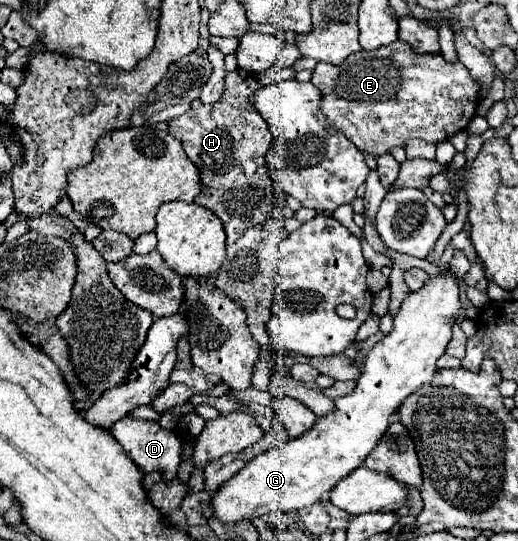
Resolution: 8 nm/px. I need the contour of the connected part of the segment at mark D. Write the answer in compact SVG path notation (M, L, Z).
M125 416L121 420L117 420L111 426L111 434L113 438L123 446L123 450L127 450L127 456L145 472L153 472L153 470L163 470L165 472L165 480L173 480L177 476L177 468L181 462L181 438L159 426L157 420L137 420L133 416Z

